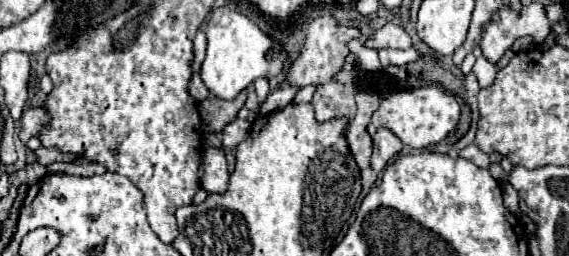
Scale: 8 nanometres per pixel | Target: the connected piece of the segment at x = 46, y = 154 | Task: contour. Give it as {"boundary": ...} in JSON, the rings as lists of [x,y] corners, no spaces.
{"boundary":[[[41,147],[41,149],[35,151],[35,161],[41,163],[43,167],[47,167],[47,165],[51,165],[51,163],[55,163],[55,161],[67,161],[67,159],[71,161],[73,157],[71,157],[71,155],[63,155],[63,153],[55,151],[55,149],[45,149],[45,147]]]}

